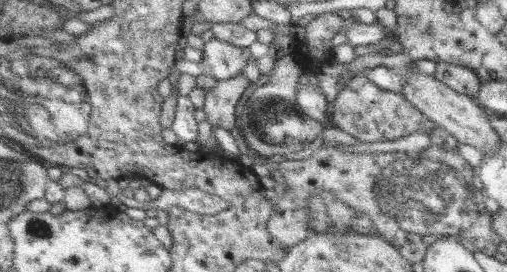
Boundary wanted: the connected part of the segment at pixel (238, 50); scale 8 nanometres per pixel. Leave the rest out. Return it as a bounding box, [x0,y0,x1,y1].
[172,37,252,82]

